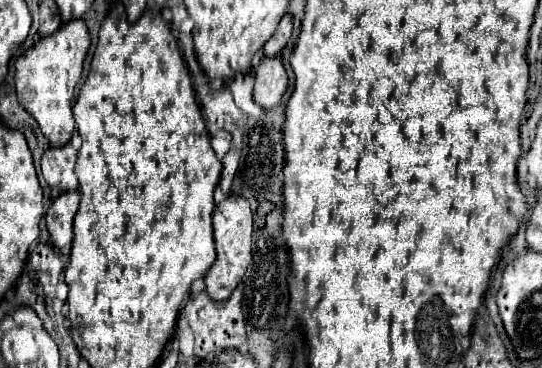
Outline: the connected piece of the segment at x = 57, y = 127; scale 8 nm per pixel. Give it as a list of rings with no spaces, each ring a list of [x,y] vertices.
[[[82,18],[78,22],[62,24],[54,34],[40,38],[32,48],[24,50],[16,60],[16,94],[18,102],[36,118],[42,134],[48,138],[50,146],[64,146],[76,124],[72,118],[74,90],[82,76],[82,64],[90,48],[90,32]]]

